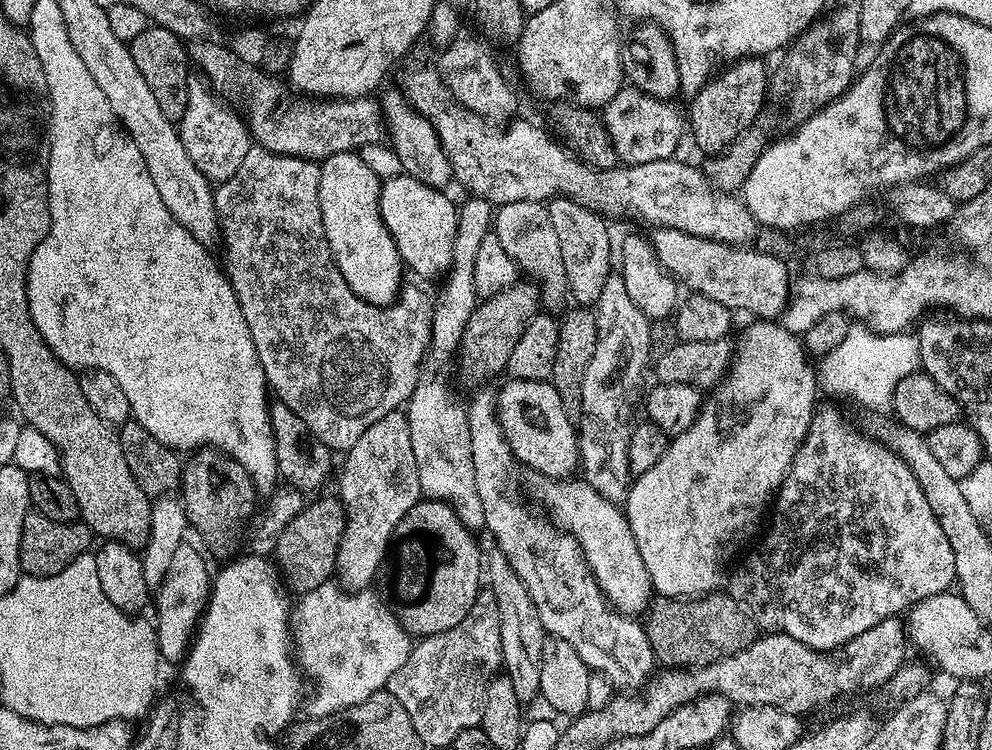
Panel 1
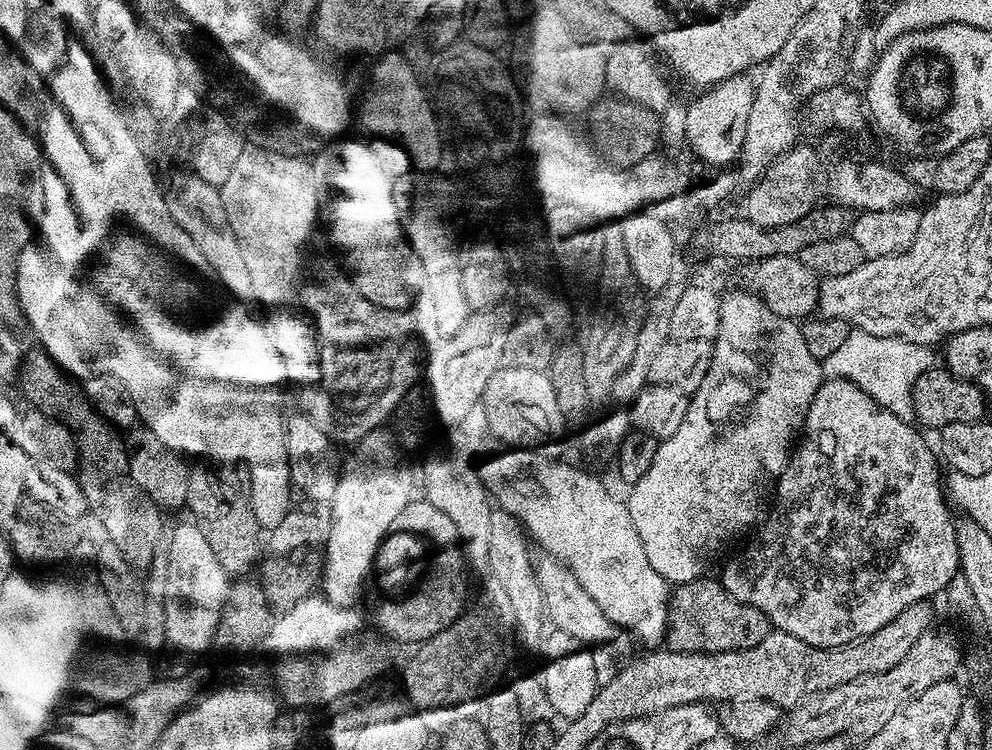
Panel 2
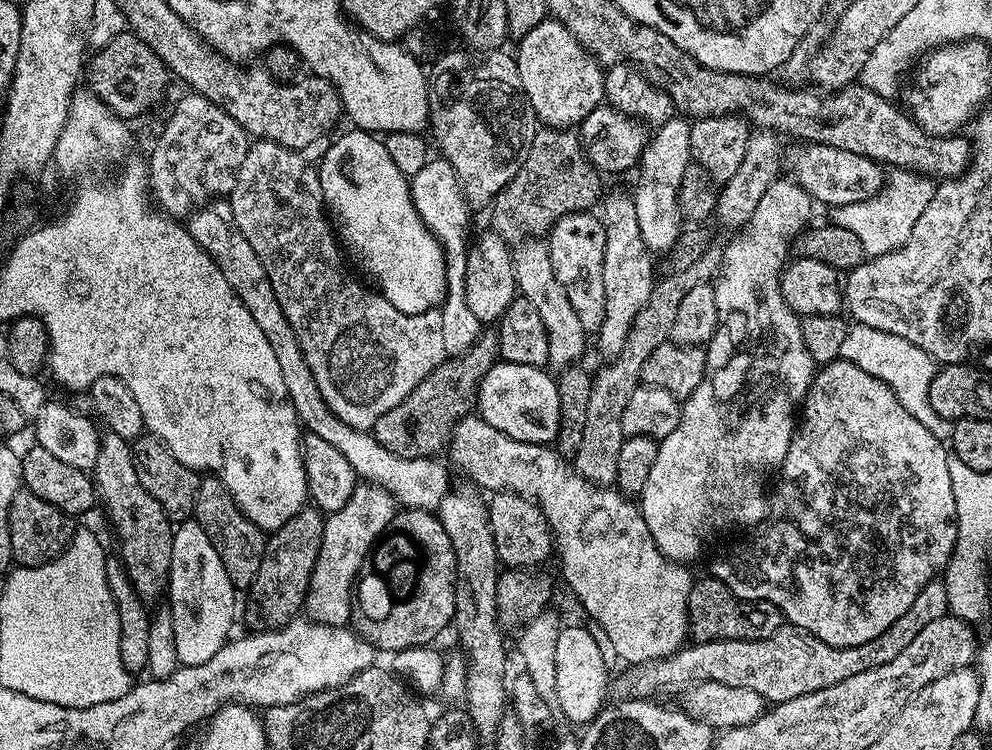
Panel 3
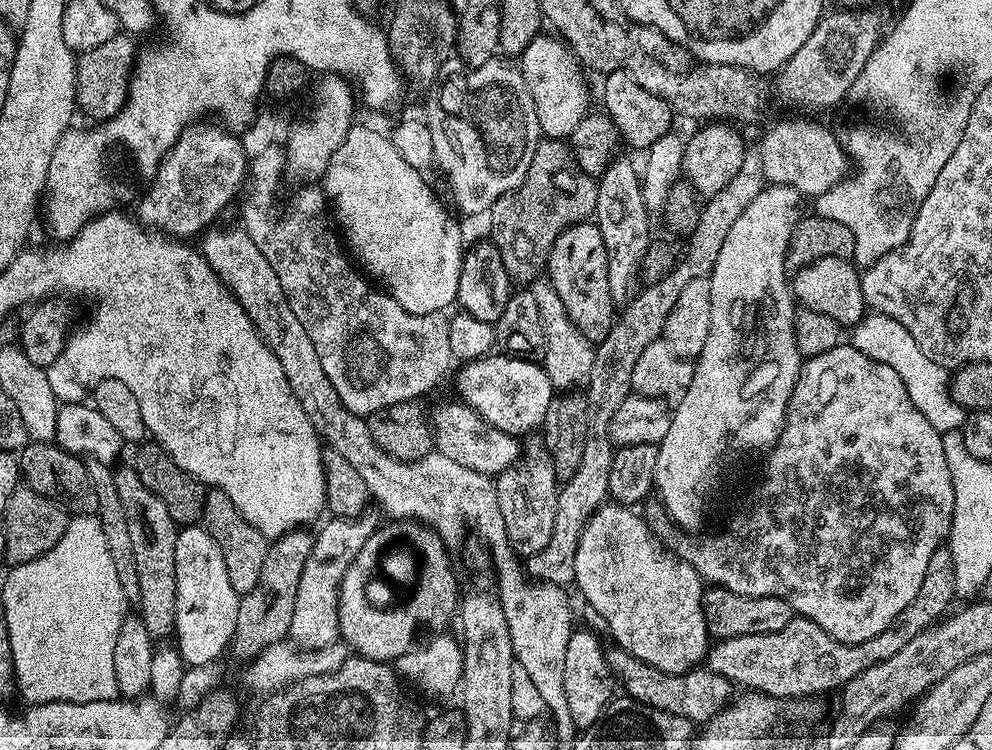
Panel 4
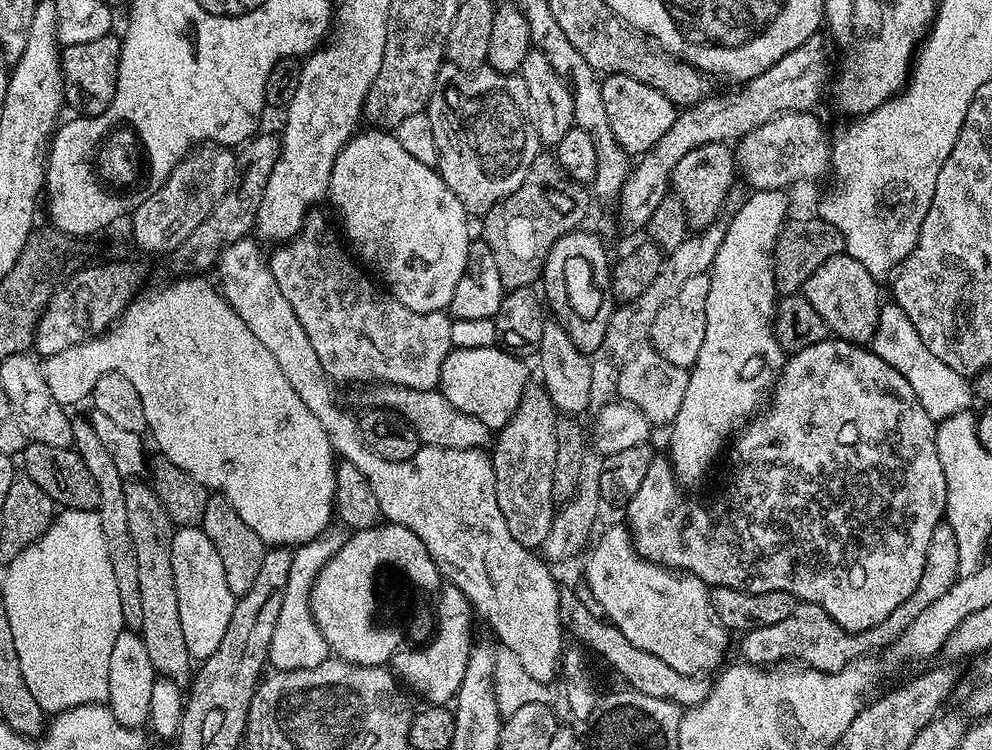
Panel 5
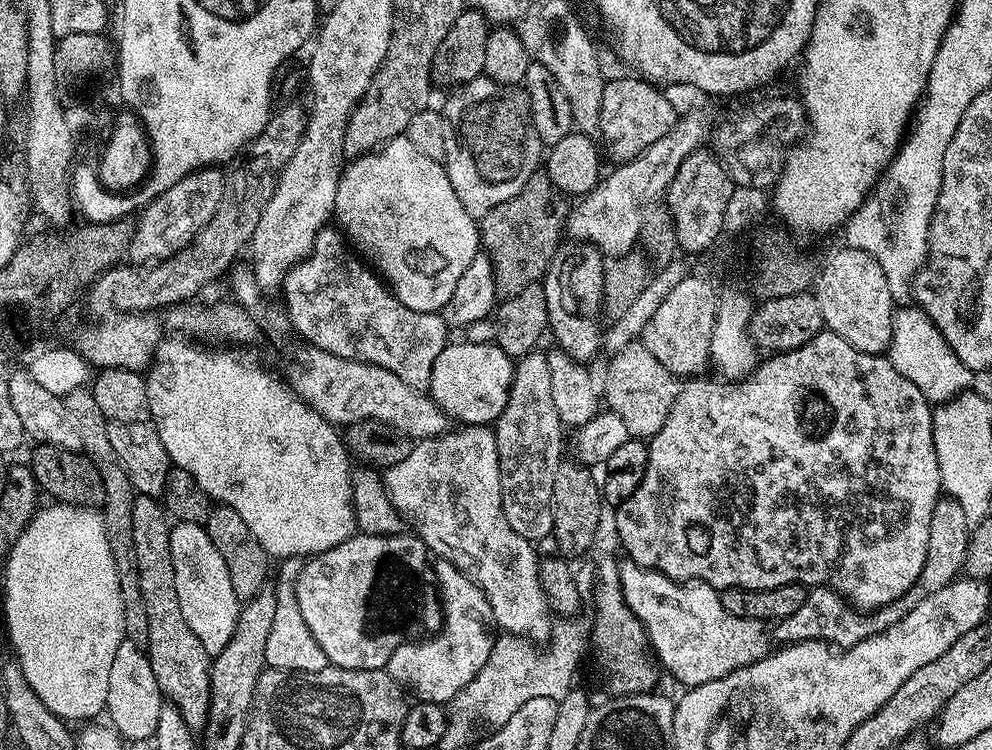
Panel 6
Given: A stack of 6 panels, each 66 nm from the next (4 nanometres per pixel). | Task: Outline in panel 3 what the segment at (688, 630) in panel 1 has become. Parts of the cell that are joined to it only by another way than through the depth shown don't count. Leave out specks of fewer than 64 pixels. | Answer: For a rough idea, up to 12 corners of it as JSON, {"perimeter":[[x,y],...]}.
{"perimeter":[[693,579],[693,641],[761,640],[785,627],[770,602]]}

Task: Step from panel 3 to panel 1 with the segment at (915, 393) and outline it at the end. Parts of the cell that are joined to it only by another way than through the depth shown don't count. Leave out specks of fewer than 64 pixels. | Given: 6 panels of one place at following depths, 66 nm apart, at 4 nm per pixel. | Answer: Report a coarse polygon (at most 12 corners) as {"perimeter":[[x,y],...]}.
{"perimeter":[[854,324],[817,387],[874,412],[920,368],[915,335]]}

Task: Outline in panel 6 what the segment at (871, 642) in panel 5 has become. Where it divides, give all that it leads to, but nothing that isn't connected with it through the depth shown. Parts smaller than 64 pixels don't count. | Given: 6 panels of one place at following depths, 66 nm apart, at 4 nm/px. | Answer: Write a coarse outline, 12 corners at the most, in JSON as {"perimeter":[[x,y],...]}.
{"perimeter":[[941,498],[918,582],[886,606],[857,611],[813,587],[775,625],[785,645],[846,649],[902,622],[922,598],[961,575],[970,525]]}

